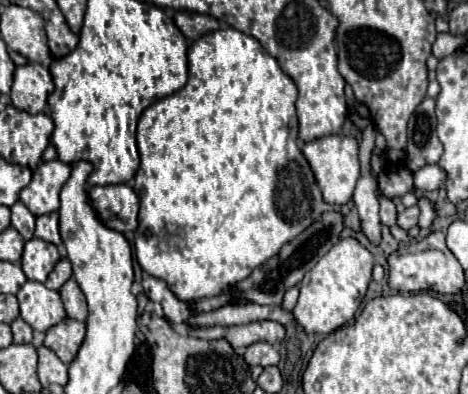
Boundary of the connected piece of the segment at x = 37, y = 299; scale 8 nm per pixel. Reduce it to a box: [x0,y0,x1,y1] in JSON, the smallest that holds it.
[17,280,67,332]

